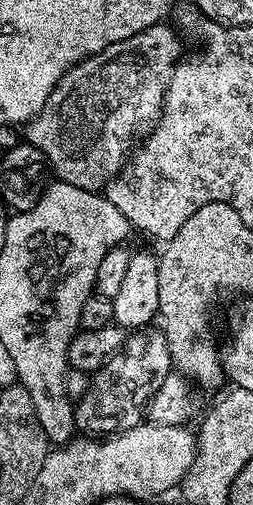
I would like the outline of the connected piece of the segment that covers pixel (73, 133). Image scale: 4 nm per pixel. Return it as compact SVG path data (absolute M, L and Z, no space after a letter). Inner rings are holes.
M166 22L159 23L73 65L49 93L45 105L26 124L26 142L32 143L42 153L58 182L77 185L77 189L102 192L124 170L129 152L136 146L137 140L146 136L159 122L171 72L184 54L180 32L174 26L167 26Z

